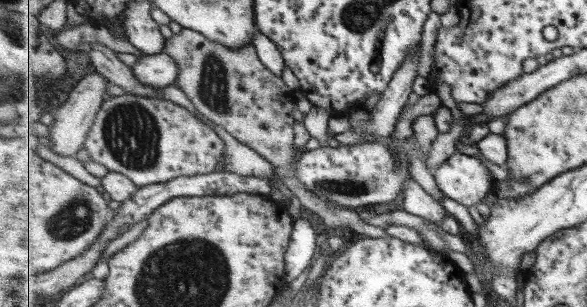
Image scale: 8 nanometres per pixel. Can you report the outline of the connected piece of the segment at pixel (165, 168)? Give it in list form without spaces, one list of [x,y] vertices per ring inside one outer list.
[[[132,94],[114,96],[102,104],[85,141],[88,153],[108,172],[126,175],[138,188],[154,183],[168,183],[180,176],[209,174],[218,170],[218,161],[227,152],[219,128],[210,120],[200,119],[186,107],[173,101]]]

